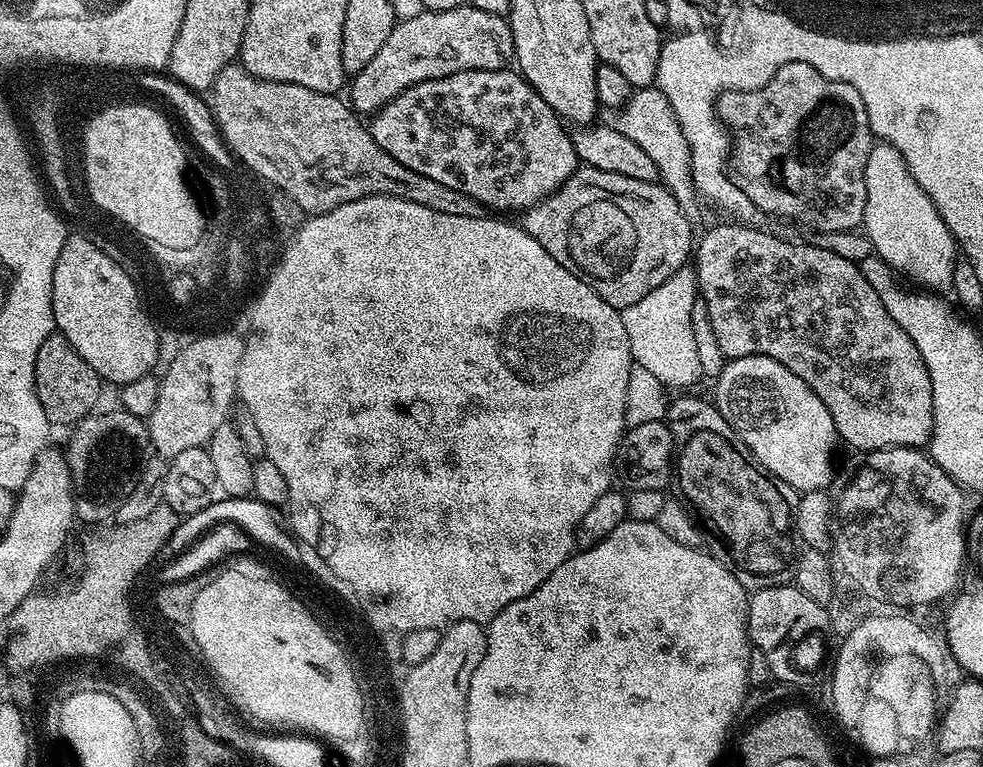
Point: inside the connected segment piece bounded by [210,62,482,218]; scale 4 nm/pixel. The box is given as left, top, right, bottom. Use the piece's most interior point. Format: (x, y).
(309, 145)

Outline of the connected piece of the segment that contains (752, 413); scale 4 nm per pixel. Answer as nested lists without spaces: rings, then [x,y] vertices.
[[[747,356],[728,360],[714,384],[714,407],[770,475],[782,478],[800,494],[829,487],[832,455],[838,445],[834,418],[826,410],[826,402],[798,374],[769,356]]]

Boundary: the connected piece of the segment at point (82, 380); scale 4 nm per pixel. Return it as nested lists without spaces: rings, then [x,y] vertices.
[[[53,331],[38,349],[38,358],[34,362],[34,386],[42,410],[46,410],[49,425],[68,424],[75,426],[86,416],[97,411],[100,400],[100,375],[86,363],[86,358],[70,346],[70,342],[61,334]]]

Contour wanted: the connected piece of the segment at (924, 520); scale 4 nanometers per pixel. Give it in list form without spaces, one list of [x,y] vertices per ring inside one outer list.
[[[882,448],[879,452],[867,453],[864,465],[856,472],[856,477],[845,486],[838,496],[838,507],[834,512],[834,535],[832,537],[832,547],[834,549],[835,559],[838,561],[838,568],[841,573],[845,572],[845,577],[849,581],[853,580],[858,574],[870,574],[870,572],[888,572],[896,574],[896,582],[902,582],[904,586],[920,586],[924,598],[926,596],[940,596],[941,592],[957,590],[960,580],[960,571],[964,568],[964,544],[966,545],[966,524],[960,521],[960,496],[956,496],[957,485],[952,488],[956,482],[953,480],[948,484],[950,477],[944,480],[945,472],[939,468],[931,455],[914,448]]]

